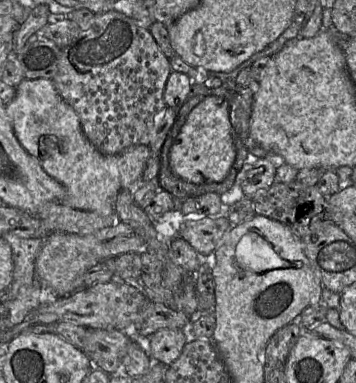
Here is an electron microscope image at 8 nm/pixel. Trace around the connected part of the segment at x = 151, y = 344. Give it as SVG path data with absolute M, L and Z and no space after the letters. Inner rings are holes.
M163 328L149 338L138 338L138 343L154 363L169 366L180 357L189 338L187 329Z

